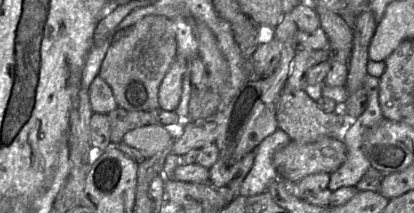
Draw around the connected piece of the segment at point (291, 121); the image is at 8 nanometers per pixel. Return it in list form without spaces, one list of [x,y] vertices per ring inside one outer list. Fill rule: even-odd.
[[[284,85],[277,104],[276,119],[278,129],[288,134],[290,140],[299,143],[312,143],[326,136],[341,136],[346,128],[344,115],[339,112],[325,112],[303,89],[295,89]]]

